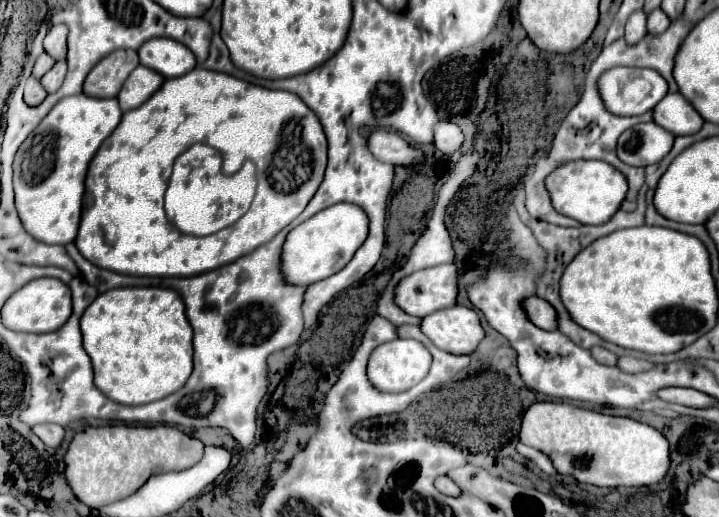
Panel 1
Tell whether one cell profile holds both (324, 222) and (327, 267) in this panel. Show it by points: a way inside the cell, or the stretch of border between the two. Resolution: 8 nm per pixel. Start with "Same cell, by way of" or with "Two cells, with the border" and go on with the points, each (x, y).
Same cell, by way of (322, 245)

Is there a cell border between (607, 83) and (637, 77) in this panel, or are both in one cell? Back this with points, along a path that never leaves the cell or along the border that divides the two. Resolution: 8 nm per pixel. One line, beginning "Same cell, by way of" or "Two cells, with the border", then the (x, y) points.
Same cell, by way of (621, 73)

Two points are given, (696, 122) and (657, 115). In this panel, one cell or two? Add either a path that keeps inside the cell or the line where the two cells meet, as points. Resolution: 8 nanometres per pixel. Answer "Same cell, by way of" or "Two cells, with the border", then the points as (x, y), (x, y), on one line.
Same cell, by way of (667, 122)

